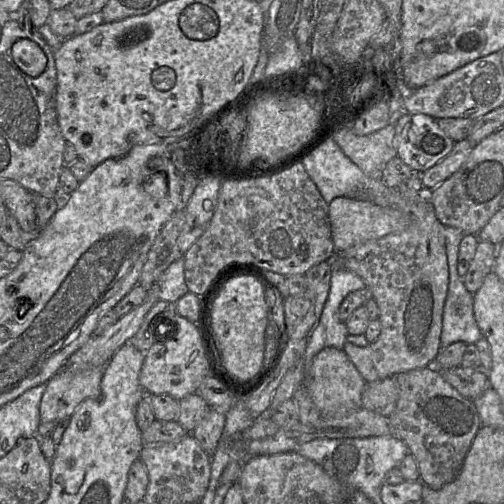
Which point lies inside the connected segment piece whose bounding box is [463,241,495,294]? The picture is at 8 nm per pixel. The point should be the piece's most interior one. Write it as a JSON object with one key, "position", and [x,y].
{"position":[482,264]}

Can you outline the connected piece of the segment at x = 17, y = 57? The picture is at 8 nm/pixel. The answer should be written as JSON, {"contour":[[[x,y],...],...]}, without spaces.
{"contour":[[[28,38],[18,39],[11,49],[11,55],[18,68],[30,77],[41,75],[48,59],[41,47]]]}

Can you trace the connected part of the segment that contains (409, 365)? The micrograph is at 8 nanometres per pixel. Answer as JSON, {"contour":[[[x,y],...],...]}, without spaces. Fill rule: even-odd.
{"contour":[[[392,188],[391,194],[385,196],[357,195],[352,198],[371,201],[381,207],[390,207],[409,213],[411,224],[402,232],[392,233],[379,239],[357,244],[343,252],[337,252],[342,256],[344,267],[365,282],[369,298],[373,298],[378,305],[378,320],[381,324],[380,335],[374,342],[360,347],[347,341],[342,350],[367,383],[383,380],[409,370],[433,366],[441,349],[442,317],[449,285],[445,226],[438,220],[431,201],[422,199],[418,194],[414,198],[404,198],[397,188]]]}

